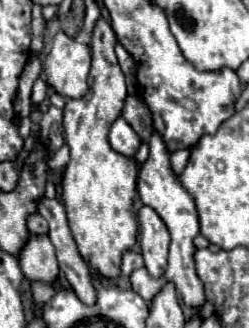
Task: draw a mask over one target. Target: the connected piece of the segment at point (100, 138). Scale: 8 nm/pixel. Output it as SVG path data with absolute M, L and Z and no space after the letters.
M99 17L93 33L91 33L91 51L93 51L93 67L91 67L91 77L89 77L89 91L87 95L79 99L67 99L65 109L63 109L63 125L65 125L65 143L71 149L71 159L65 167L63 183L61 183L61 201L67 211L69 227L73 233L73 239L79 247L81 257L85 263L95 269L101 277L117 277L121 273L121 255L123 251L131 249L137 243L137 219L133 213L133 199L137 193L137 163L117 151L111 149L107 133L111 123L121 115L121 109L125 105L125 77L119 69L117 55L115 55L115 45L117 45L117 33L113 31L111 23L105 17Z

